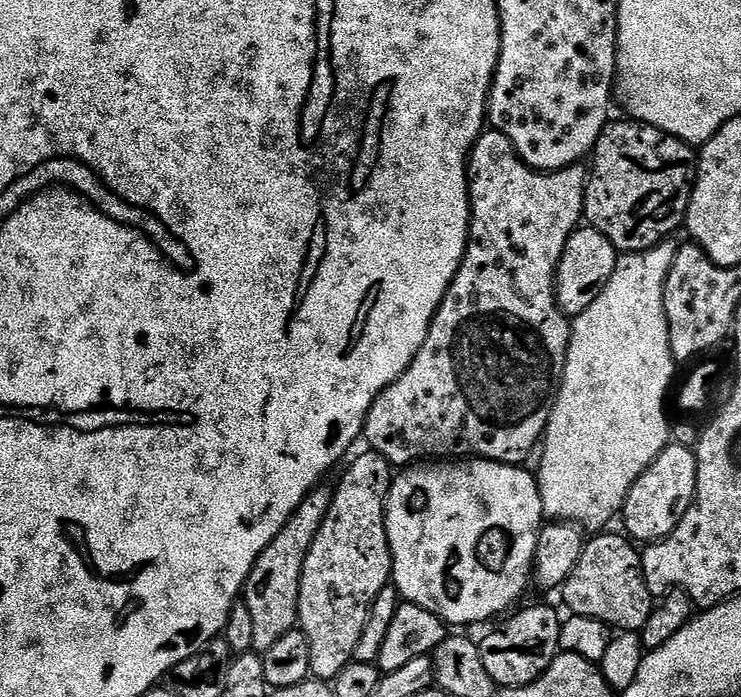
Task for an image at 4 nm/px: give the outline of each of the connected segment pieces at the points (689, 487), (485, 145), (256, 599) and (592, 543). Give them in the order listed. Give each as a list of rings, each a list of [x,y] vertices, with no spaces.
[[[680,442],[669,443],[658,454],[656,461],[634,482],[630,494],[624,500],[623,531],[633,541],[655,542],[663,540],[678,526],[696,499],[696,453]]]
[[[485,130],[476,139],[472,154],[468,157],[468,198],[470,201],[470,223],[468,226],[468,245],[460,263],[458,274],[452,279],[452,285],[446,290],[444,301],[438,306],[432,317],[432,325],[426,334],[426,342],[412,359],[412,365],[404,371],[391,386],[382,392],[372,404],[368,416],[364,419],[363,439],[368,439],[367,447],[388,461],[389,465],[408,466],[425,458],[479,458],[496,460],[499,464],[525,463],[528,455],[537,451],[544,435],[544,428],[552,413],[552,404],[556,401],[556,389],[564,373],[564,363],[568,353],[568,343],[572,326],[569,317],[560,311],[556,302],[556,267],[564,253],[566,242],[572,233],[581,227],[584,215],[585,169],[580,166],[559,168],[556,172],[537,172],[529,168],[516,153],[512,143],[495,130]]]
[[[317,486],[294,510],[292,517],[282,526],[282,530],[266,546],[266,550],[258,558],[258,562],[244,583],[242,601],[250,610],[251,625],[254,626],[252,647],[257,653],[264,653],[282,638],[282,634],[293,631],[297,627],[300,611],[300,579],[302,566],[306,562],[306,554],[326,518],[328,508],[332,505],[331,487]]]
[[[596,534],[587,541],[572,573],[562,585],[569,613],[594,618],[620,632],[639,633],[654,607],[654,597],[644,581],[644,566],[637,545],[627,535]]]

